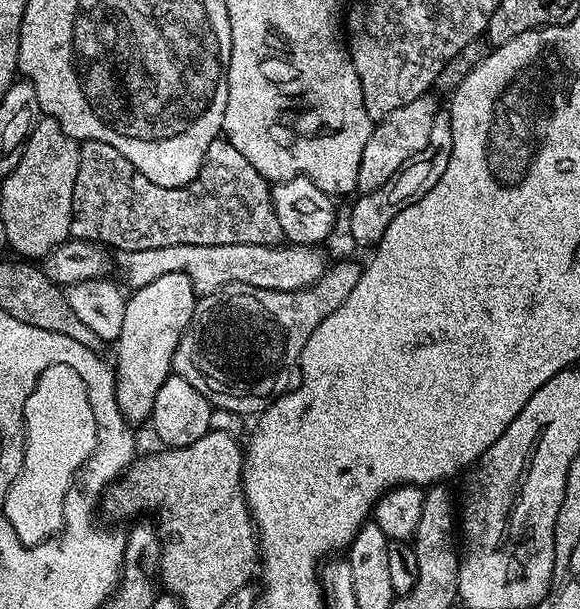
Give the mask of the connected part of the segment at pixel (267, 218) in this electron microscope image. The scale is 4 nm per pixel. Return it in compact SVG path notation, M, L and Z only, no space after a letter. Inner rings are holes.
M224 137L214 139L212 145L208 145L208 153L204 157L200 173L186 187L161 187L156 185L152 181L148 181L148 177L144 177L144 173L140 173L140 169L136 169L136 165L132 165L132 161L128 161L128 157L124 157L120 153L120 149L112 149L112 145L108 145L104 141L85 140L80 146L80 169L76 173L76 189L72 193L70 234L73 238L88 239L91 243L97 243L106 249L114 247L115 252L135 251L136 249L160 249L164 245L240 245L243 243L244 245L276 247L284 239L280 227L280 217L276 217L271 184L260 172L252 169L252 165L248 165L244 153L240 153L240 149L236 149Z

